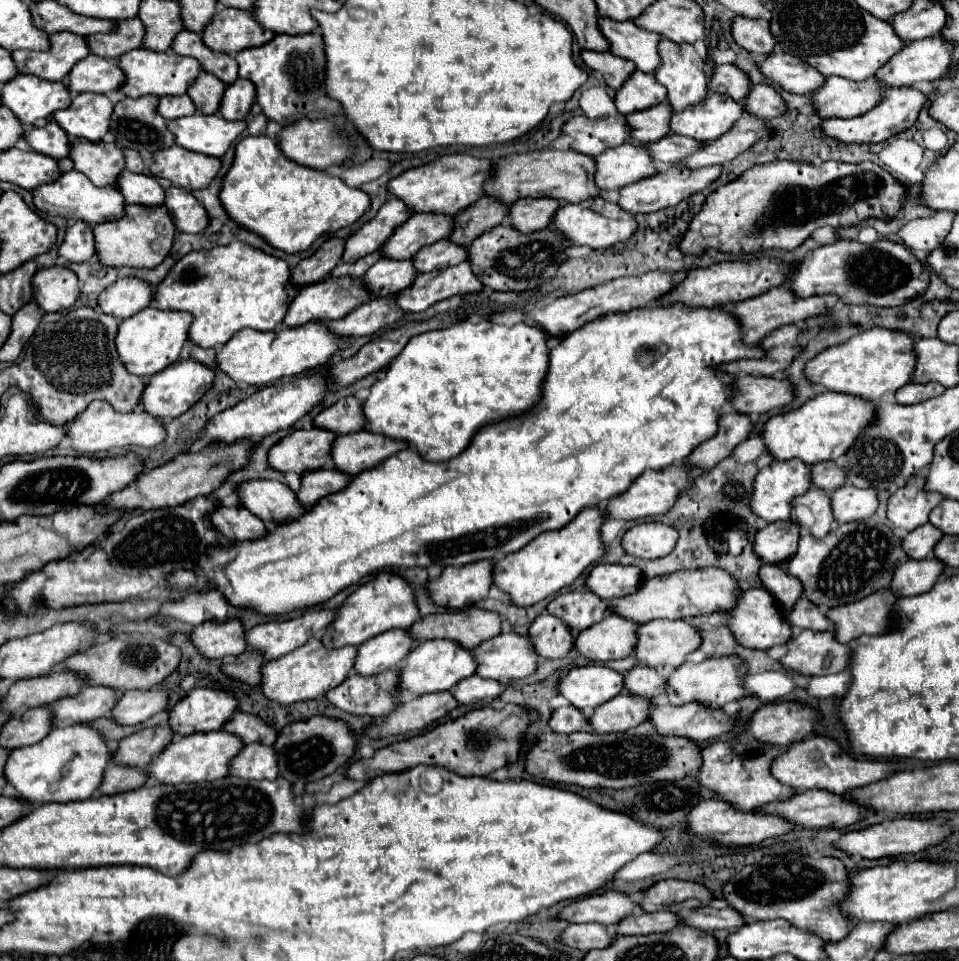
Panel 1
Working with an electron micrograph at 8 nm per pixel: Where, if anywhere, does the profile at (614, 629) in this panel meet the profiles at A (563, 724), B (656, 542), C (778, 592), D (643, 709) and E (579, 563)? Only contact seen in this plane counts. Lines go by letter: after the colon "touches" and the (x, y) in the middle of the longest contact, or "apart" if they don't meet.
A: apart
B: apart
C: apart
D: apart
E: apart

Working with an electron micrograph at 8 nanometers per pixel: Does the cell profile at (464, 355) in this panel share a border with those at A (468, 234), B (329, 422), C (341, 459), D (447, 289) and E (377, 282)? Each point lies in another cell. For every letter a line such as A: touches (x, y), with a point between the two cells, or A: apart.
A: apart
B: touches (362, 414)
C: touches (386, 436)
D: apart
E: apart

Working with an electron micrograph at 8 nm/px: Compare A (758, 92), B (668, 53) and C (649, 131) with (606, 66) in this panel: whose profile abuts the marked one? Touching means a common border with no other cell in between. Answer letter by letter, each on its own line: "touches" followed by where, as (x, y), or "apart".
A: apart
B: apart
C: apart

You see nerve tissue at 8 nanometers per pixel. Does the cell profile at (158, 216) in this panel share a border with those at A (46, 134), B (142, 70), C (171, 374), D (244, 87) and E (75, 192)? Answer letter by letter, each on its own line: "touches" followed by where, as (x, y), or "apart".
A: apart
B: apart
C: apart
D: apart
E: touches (114, 219)

